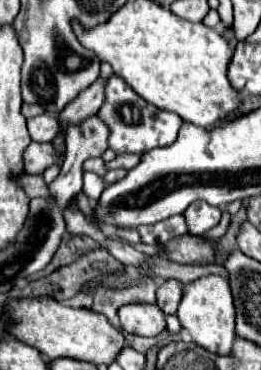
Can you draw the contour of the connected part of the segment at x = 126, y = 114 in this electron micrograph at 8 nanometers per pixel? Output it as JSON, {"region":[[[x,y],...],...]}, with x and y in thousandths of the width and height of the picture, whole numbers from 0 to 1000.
{"region":[[[425,205],[402,227],[402,276],[379,292],[372,314],[395,324],[395,335],[418,346],[418,400],[464,422],[464,416],[556,416],[586,400],[648,395],[678,378],[678,357],[701,335],[701,324],[640,297],[609,297],[586,281],[556,276],[533,254],[517,254],[456,205]]]}

